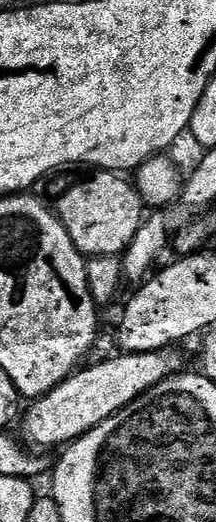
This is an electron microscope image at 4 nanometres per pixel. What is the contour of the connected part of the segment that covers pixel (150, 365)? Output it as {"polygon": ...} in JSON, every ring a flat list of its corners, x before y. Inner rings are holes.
{"polygon":[[175,350,116,354,101,365,80,367,62,380,52,392,34,401,28,412,26,409,22,413,22,439,35,450,58,449,72,444,105,422,114,412,129,406,138,396,150,393,150,388,158,389,162,380,168,380,179,371,179,356]]}

